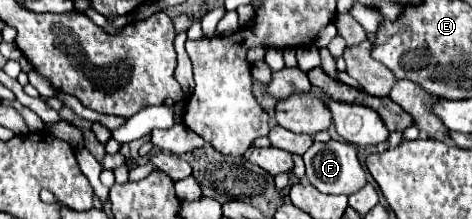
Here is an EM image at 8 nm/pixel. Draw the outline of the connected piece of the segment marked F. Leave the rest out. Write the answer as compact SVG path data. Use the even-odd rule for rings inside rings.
M330 139L328 143L314 143L304 155L306 179L320 191L328 195L352 195L366 185L366 171L358 161L356 149L350 143L340 143Z

